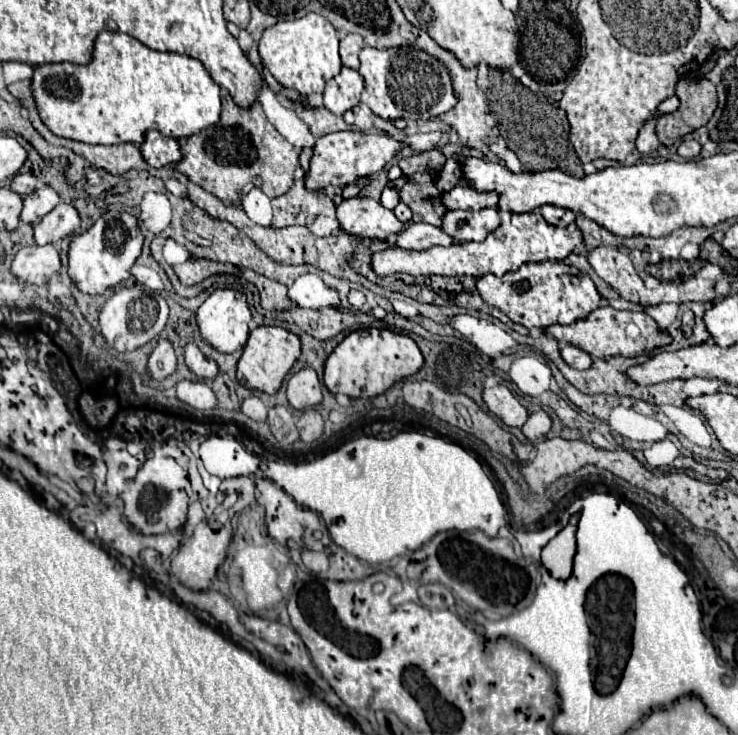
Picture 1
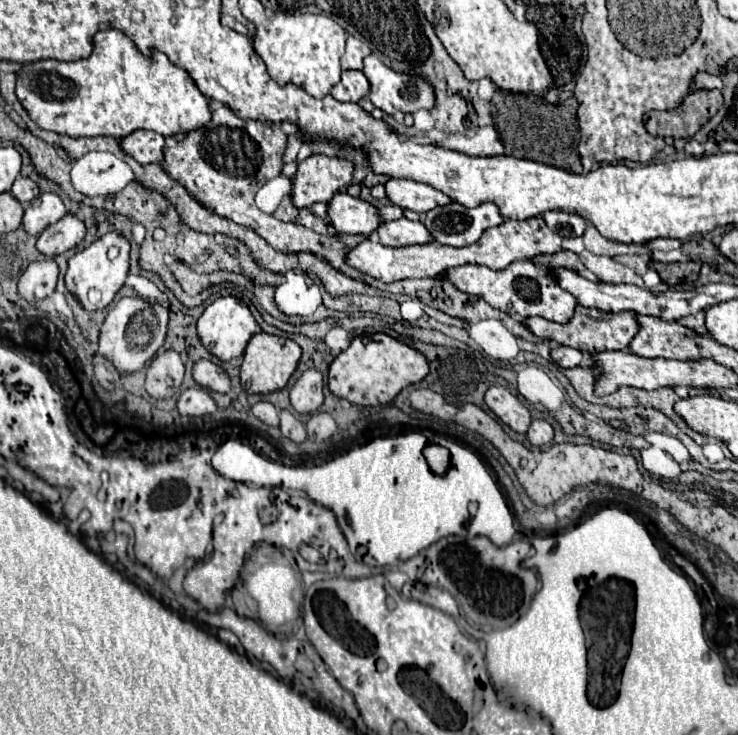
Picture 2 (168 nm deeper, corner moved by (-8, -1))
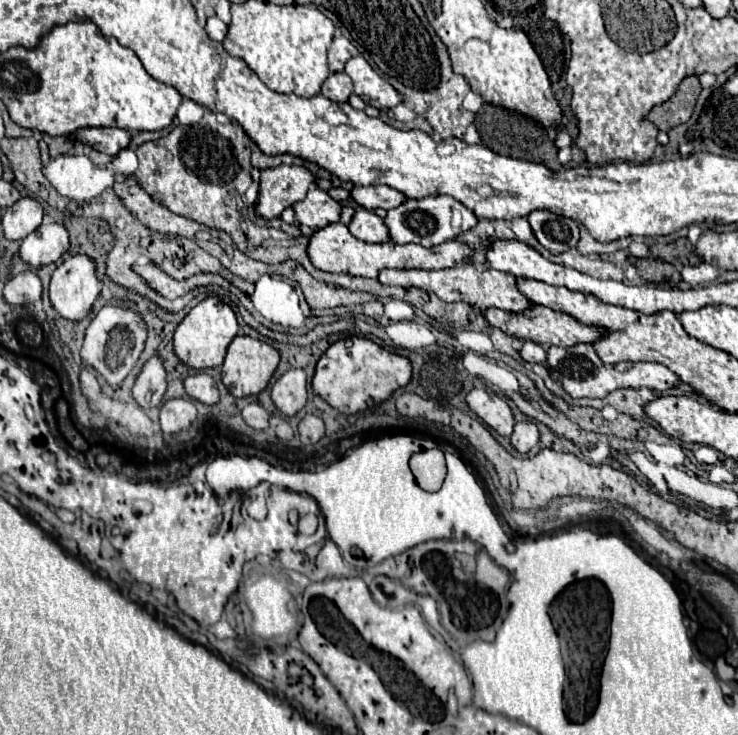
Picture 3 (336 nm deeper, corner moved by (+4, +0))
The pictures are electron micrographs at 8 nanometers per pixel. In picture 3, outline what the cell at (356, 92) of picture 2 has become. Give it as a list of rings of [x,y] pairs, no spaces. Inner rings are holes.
[[[338,72],[338,74],[330,74],[326,78],[326,82],[322,84],[322,94],[326,98],[330,98],[332,102],[346,102],[348,96],[352,94],[352,80],[348,74]]]

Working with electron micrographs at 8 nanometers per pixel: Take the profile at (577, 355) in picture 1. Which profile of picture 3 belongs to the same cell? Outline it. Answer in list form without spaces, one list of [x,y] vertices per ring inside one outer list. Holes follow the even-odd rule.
[[[522,342],[522,348],[518,354],[524,362],[536,362],[536,364],[544,362],[544,358],[546,358],[546,350],[536,342]]]

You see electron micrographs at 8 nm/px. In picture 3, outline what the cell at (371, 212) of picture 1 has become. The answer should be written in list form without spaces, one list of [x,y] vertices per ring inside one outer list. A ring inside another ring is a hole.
[[[310,188],[304,200],[292,204],[292,210],[296,222],[310,228],[320,228],[328,222],[340,220],[340,204],[320,188]]]

